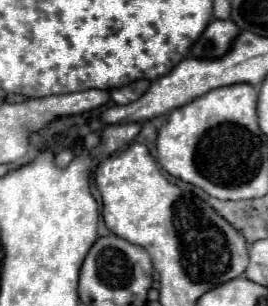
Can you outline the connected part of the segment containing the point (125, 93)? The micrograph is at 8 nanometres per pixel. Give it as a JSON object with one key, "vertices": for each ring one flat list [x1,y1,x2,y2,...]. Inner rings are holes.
{"vertices":[[139,79,135,83,129,83,125,87,119,87,119,89,113,89,111,91,111,99,117,103,117,105,127,105,127,103,133,103,135,99,139,99,149,87,149,81,147,79]]}

